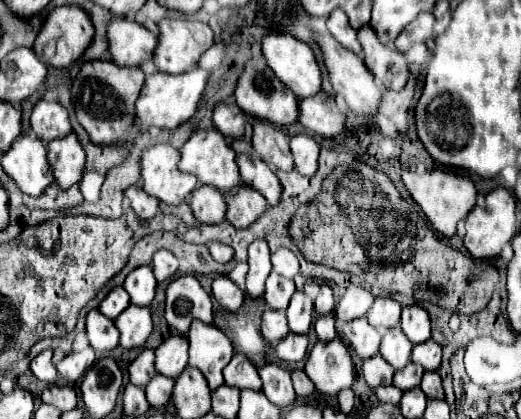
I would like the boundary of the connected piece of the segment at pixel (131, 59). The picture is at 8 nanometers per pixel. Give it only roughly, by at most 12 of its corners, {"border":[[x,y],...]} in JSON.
{"border":[[112,19],[108,43],[122,67],[152,59],[158,35],[138,21]]}

